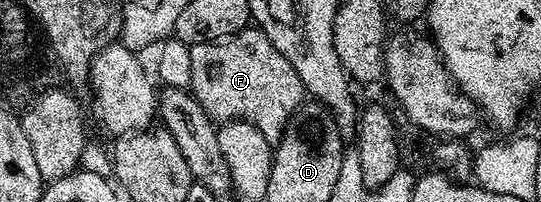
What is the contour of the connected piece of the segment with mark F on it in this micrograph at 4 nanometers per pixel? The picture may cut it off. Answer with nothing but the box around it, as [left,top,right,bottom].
[188,25,306,145]

